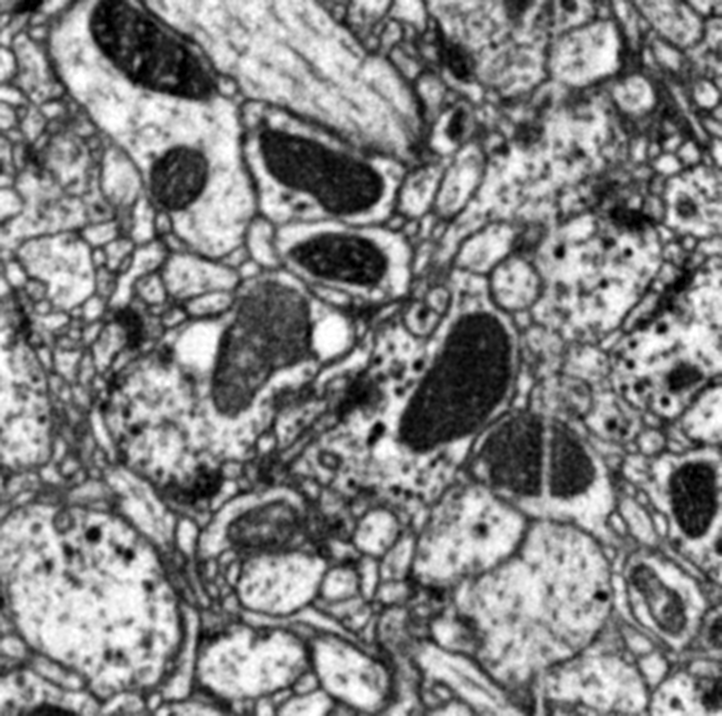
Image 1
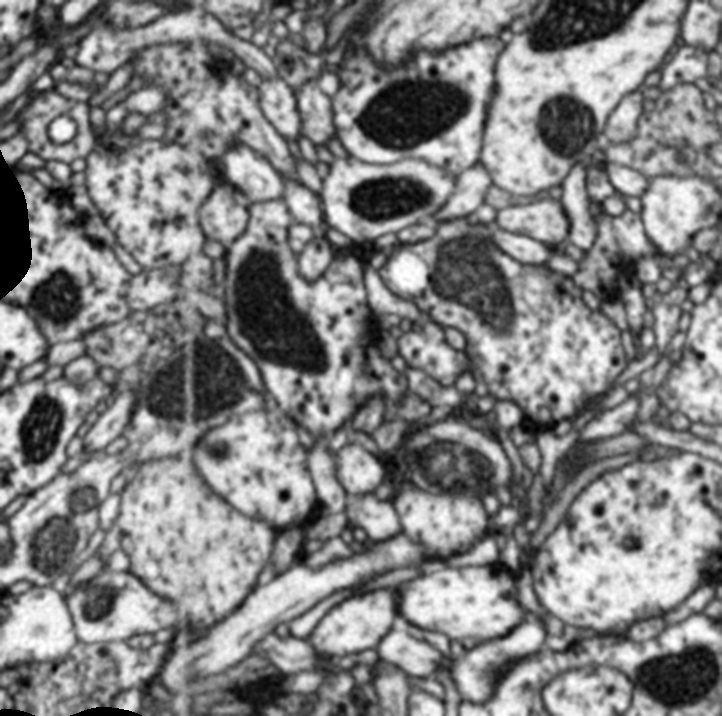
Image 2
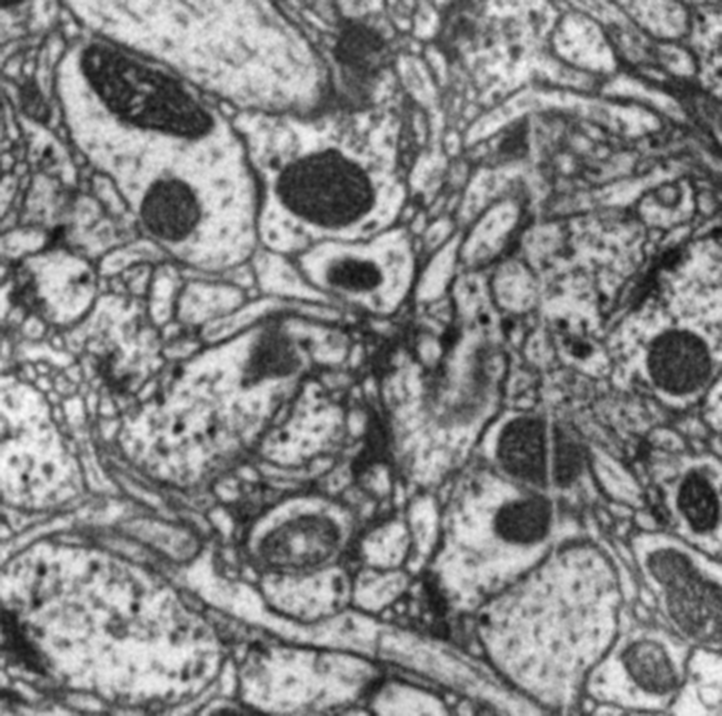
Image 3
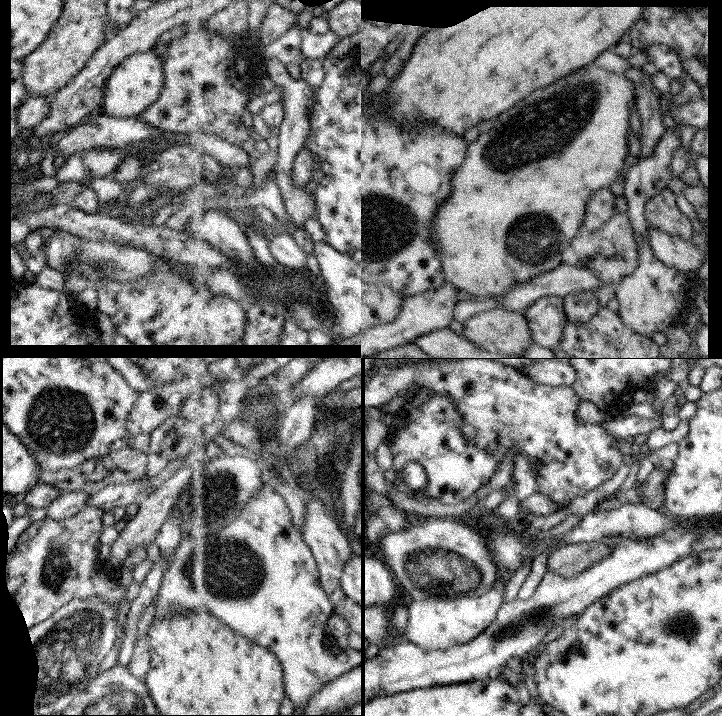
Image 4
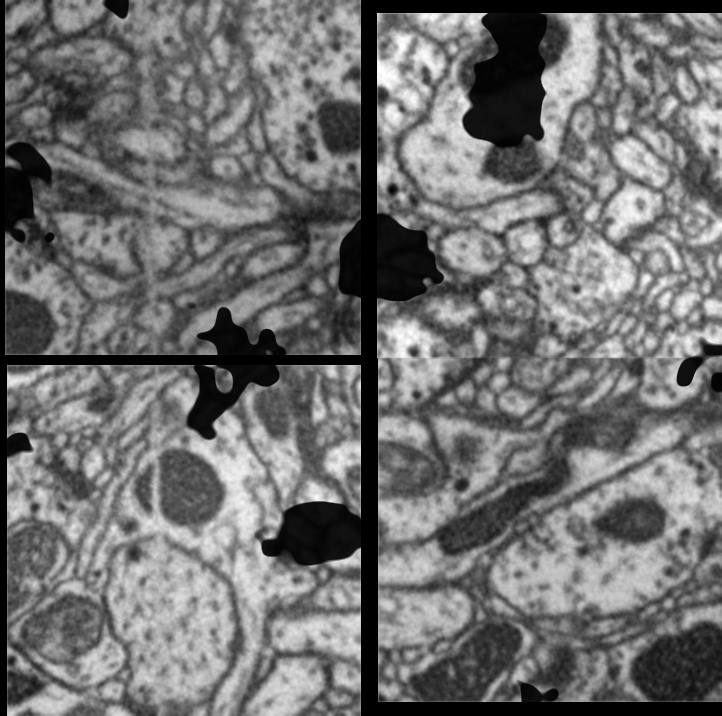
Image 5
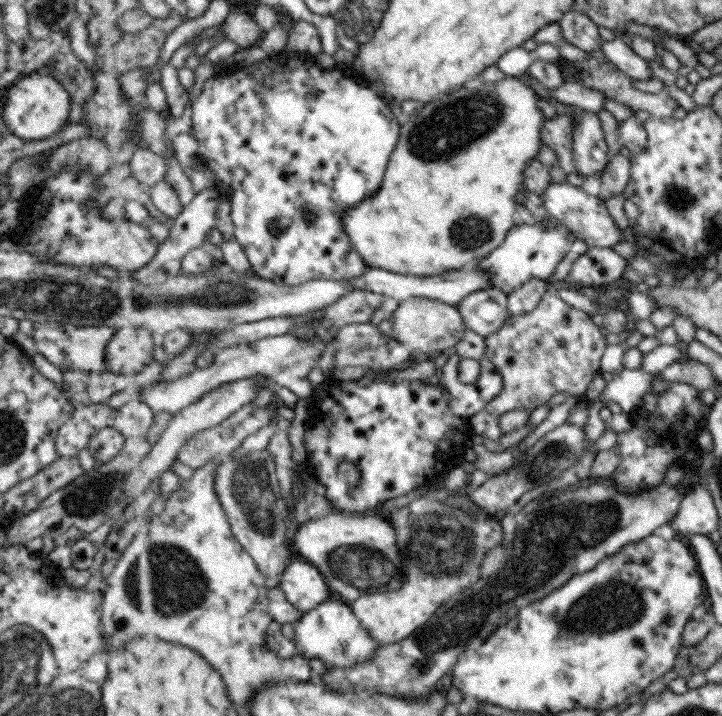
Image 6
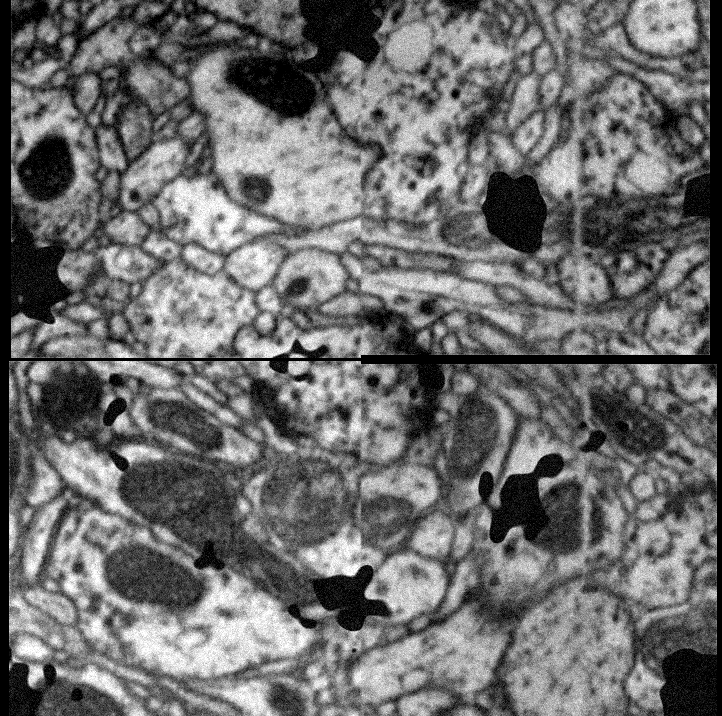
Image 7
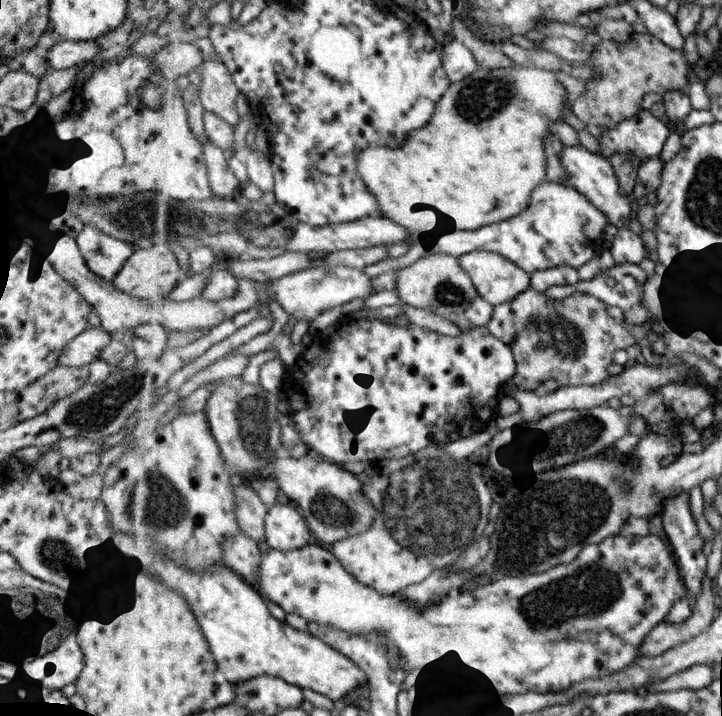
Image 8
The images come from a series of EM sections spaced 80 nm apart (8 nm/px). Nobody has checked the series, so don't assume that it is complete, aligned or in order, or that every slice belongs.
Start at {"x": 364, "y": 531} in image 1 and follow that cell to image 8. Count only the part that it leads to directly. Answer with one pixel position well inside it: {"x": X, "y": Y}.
{"x": 287, "y": 529}

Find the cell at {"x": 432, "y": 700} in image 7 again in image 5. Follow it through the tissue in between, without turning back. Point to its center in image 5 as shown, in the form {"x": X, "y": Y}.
{"x": 346, "y": 676}

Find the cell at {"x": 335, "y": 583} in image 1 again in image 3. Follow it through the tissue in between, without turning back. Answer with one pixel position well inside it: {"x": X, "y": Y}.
{"x": 371, "y": 590}

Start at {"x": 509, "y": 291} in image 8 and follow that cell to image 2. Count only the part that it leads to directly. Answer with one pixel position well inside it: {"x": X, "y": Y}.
{"x": 585, "y": 231}

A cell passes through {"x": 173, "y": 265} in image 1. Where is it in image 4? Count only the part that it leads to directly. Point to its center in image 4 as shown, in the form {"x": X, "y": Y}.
{"x": 505, "y": 331}

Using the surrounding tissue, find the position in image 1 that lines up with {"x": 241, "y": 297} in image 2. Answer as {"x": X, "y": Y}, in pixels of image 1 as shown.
{"x": 498, "y": 366}

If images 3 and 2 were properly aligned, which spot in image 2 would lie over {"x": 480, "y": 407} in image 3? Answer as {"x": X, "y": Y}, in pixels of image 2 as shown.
{"x": 257, "y": 334}

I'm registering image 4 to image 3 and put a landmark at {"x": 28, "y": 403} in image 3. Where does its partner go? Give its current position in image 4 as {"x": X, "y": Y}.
{"x": 714, "y": 411}

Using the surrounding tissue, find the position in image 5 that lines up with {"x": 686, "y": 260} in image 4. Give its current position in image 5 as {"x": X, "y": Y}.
{"x": 672, "y": 181}

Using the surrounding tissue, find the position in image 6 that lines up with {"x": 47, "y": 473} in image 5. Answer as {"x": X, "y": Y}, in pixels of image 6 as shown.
{"x": 35, "y": 571}

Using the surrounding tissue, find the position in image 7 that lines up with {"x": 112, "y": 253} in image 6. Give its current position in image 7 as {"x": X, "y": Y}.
{"x": 587, "y": 180}

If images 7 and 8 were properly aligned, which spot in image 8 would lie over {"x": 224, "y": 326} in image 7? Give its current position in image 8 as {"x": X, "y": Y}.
{"x": 529, "y": 342}

